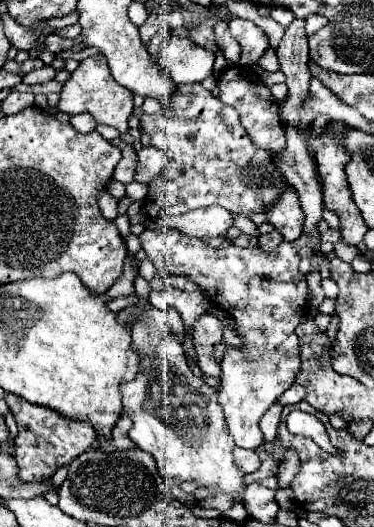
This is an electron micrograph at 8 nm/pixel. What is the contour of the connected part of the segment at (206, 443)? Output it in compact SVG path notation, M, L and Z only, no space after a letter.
M131 305L117 313L117 321L123 325L131 325L133 351L139 353L141 365L139 373L133 381L121 385L123 391L123 411L131 417L133 427L129 431L129 439L143 451L155 457L159 473L167 479L175 481L197 481L203 487L215 487L219 493L229 495L231 499L237 495L243 499L243 473L233 465L233 439L227 429L227 421L223 415L223 407L217 401L217 389L209 387L201 377L195 377L189 369L187 357L183 353L183 345L177 335L165 335L163 329L167 325L167 315L163 309L153 305L139 307Z

